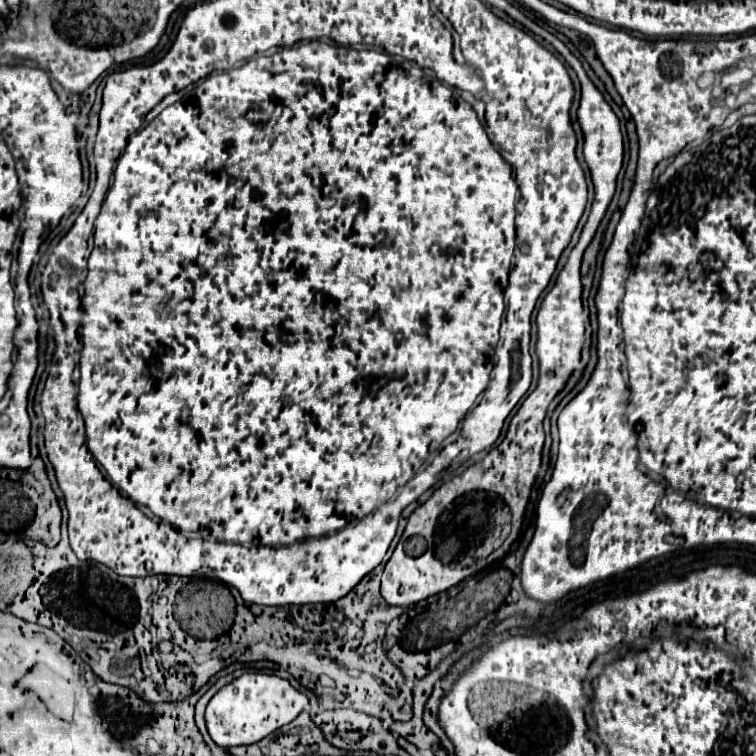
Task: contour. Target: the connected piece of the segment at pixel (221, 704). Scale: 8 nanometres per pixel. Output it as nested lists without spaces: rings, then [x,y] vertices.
[[[243,673],[213,695],[205,711],[205,721],[212,740],[228,748],[261,741],[275,729],[291,723],[307,707],[307,695],[297,691],[287,679],[265,673]]]

